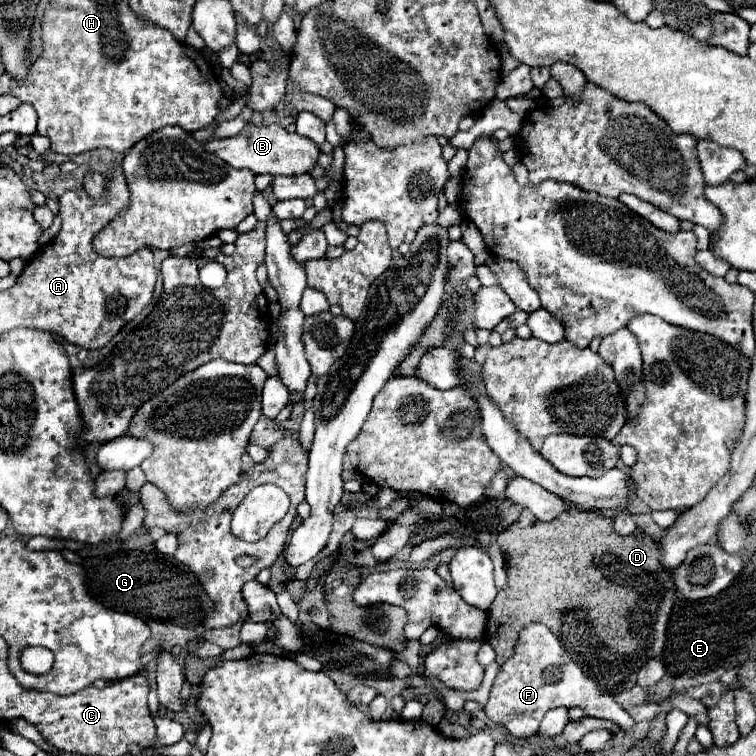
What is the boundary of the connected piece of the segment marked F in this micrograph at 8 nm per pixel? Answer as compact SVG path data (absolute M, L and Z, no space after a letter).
M532 622L520 630L514 654L500 666L484 712L490 720L502 724L510 734L518 738L530 738L538 732L544 714L558 706L580 707L586 710L588 716L614 720L626 734L634 732L636 728L636 722L622 710L622 706L618 706L612 696L602 694L596 682L590 680L566 654L556 636L544 624Z

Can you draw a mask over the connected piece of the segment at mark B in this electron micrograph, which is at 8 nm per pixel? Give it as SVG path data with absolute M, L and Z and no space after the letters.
M278 124L250 126L234 138L220 138L208 142L206 150L218 154L232 168L248 168L254 174L270 174L270 176L308 174L318 164L320 156L320 148L312 140L298 134L288 134Z

